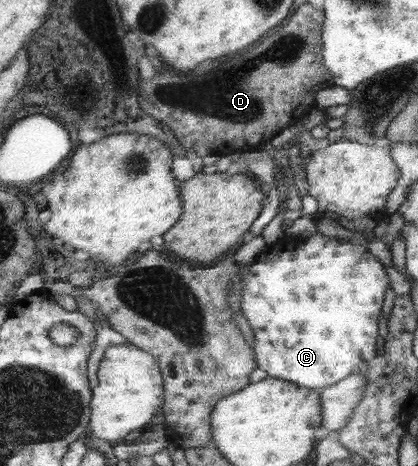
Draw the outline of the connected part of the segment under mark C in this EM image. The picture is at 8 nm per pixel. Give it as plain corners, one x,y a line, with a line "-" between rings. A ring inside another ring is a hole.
318,232
309,237
285,235
279,239
276,245
263,250
256,260
248,265
247,269
248,271
242,276
243,306
241,306
241,313
245,315
253,327
253,335
255,335
254,353
258,367
271,377
281,378
299,386
322,392
327,387
341,382
353,373
357,373
364,362
367,363
378,356
382,345
381,334
379,334
379,318
381,318
383,302
385,302
387,290
389,290
391,278
387,274
384,262
369,250
367,244
355,245
345,242
345,240
339,240
339,237
329,237

